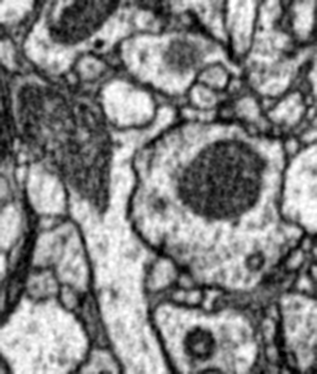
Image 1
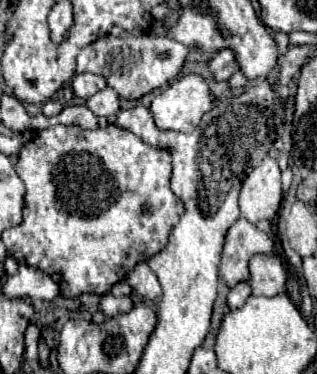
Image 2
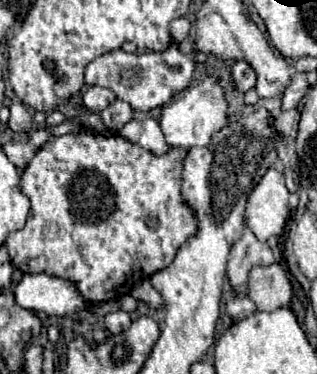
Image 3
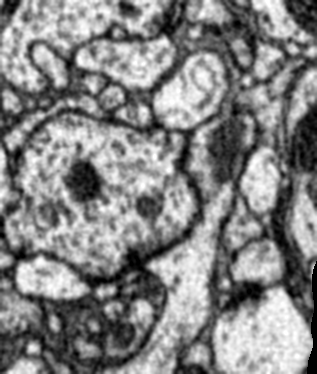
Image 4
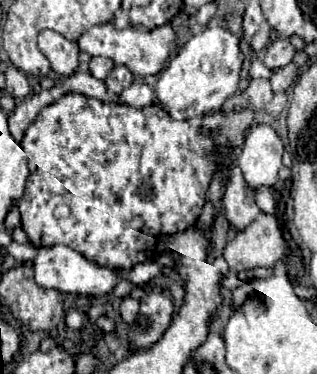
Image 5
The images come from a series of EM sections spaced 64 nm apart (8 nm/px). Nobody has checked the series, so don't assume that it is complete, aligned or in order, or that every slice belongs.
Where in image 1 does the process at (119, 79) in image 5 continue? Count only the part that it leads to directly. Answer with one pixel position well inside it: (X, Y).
(200, 97)

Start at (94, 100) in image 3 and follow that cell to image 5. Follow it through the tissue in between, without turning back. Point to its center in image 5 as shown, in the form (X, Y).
(100, 67)

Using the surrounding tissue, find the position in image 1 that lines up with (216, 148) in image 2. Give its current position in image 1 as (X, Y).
(88, 143)

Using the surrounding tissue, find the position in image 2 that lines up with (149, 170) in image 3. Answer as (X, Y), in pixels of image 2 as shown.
(142, 155)

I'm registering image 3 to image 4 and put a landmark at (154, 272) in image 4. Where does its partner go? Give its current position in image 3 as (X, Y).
(158, 288)

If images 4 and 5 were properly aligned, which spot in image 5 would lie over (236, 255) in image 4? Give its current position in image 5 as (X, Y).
(236, 244)

